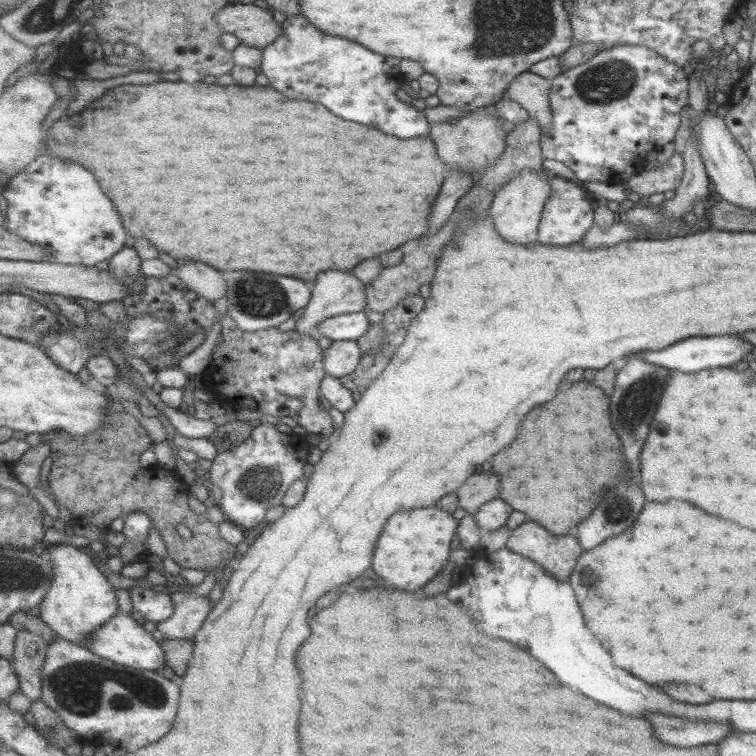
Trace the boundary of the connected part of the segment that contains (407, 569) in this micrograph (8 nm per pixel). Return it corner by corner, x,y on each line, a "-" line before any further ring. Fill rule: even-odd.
435,506
409,510
407,514
397,512
387,520
387,528
383,528
383,536
379,536
373,571
397,588
421,588
425,580
435,576
437,570
447,564
449,542
455,535
457,524
458,520
451,513

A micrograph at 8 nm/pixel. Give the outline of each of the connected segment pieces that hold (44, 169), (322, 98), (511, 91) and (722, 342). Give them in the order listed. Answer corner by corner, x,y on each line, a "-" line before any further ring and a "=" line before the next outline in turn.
48,153
43,154
10,182
3,196
8,201
4,227
27,242
45,246
47,250
50,250
47,262
73,266
97,266
99,262
109,261
127,244
129,234
123,226
123,220
117,208
113,206
113,200
101,190
99,180
85,166
79,166
73,162
65,164
61,160
55,160
=
301,14
289,16
283,23
283,34
263,48
262,72
270,80
272,88
277,88
285,96
291,96
295,100
311,100
311,102
321,102
331,112
345,120
353,120
365,126
379,128
383,134
391,134
395,138
417,138
417,136
428,136
430,124
427,122
424,112
419,112
409,103
403,104
397,100
395,90
401,84
401,70
398,67
399,59
389,56
380,56
371,52
363,44
355,44
347,38
337,38
337,36
327,35
319,31
317,26
311,24
306,16
=
527,70
511,80
505,92
505,99
520,104
528,113
528,118
535,119
541,133
552,126
549,87
551,87
550,79
=
735,334
731,335
721,335
721,336
692,336
689,338
684,338
683,340
678,340
665,348
659,350
642,350
639,352
634,352
638,358
642,358
643,362
647,364
654,364
655,366
660,366
661,368
667,368
670,371
681,371
681,372
697,372
703,369
715,368
715,367
726,367
737,363
739,360
743,360
746,354
755,346
737,338

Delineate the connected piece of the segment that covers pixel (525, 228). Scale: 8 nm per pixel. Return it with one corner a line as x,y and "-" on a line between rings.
523,169
497,189
487,212
495,230
507,242
529,246
538,237
538,224
546,200
552,193
548,183
550,173
543,169

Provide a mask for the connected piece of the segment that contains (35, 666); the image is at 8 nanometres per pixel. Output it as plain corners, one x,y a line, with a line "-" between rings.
19,631
15,648
14,667
20,678
21,691
31,702
42,698
42,666
49,644
31,631

